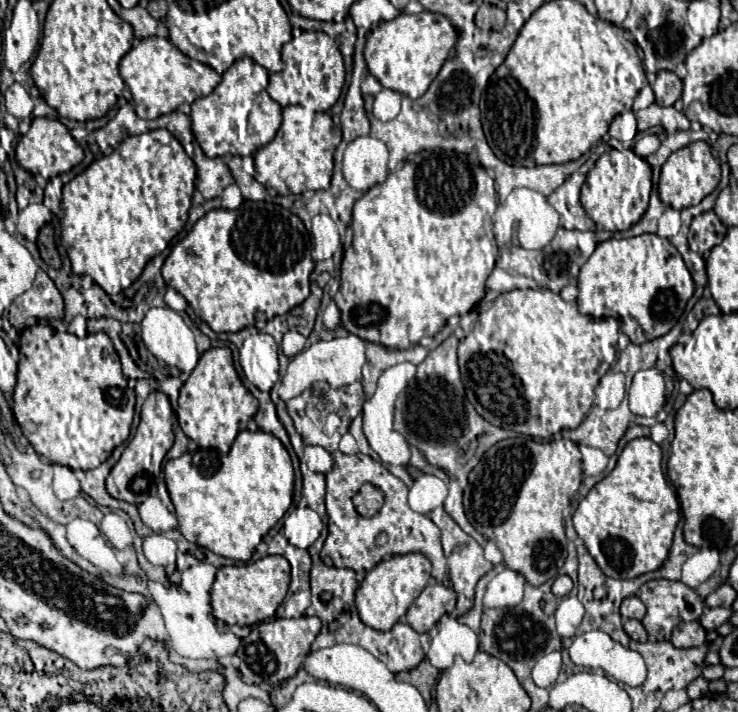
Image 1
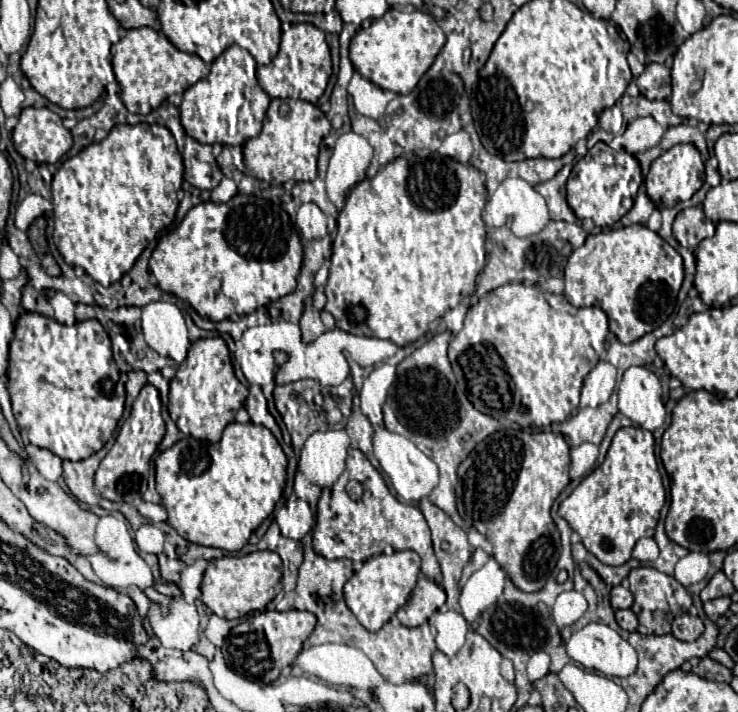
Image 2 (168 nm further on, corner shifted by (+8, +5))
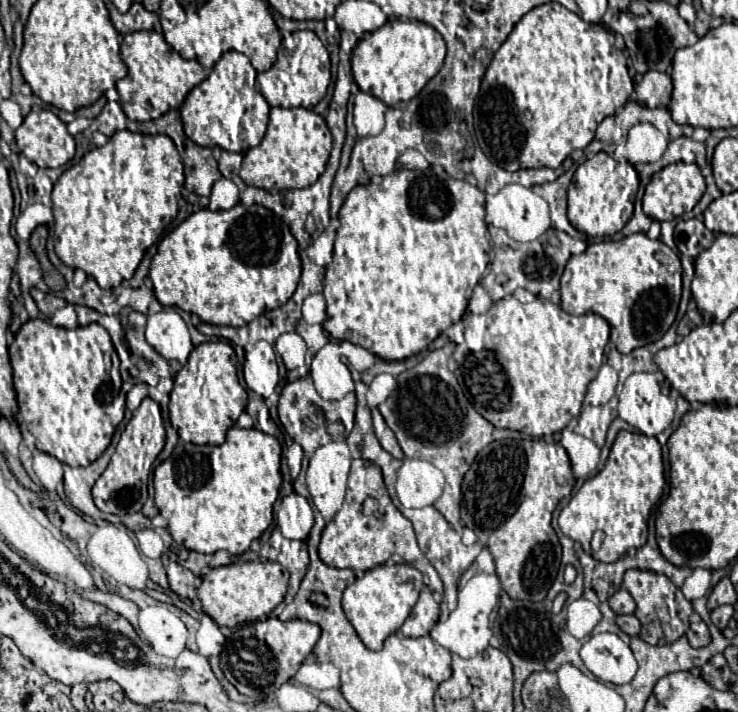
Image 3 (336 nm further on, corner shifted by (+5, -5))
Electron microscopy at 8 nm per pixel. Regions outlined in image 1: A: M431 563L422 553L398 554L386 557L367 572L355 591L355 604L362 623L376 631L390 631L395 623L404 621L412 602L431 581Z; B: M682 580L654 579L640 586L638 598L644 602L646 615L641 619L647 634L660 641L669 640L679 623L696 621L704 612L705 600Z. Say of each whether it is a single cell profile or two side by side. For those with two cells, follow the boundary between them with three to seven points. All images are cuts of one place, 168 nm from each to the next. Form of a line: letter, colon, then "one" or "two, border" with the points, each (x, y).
A: one
B: one

